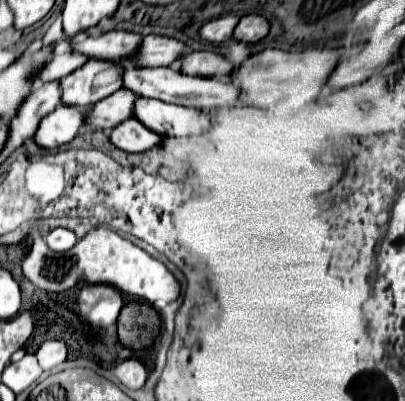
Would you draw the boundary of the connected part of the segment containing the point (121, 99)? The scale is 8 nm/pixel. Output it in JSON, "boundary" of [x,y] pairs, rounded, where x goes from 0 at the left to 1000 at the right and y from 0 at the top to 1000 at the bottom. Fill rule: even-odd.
{"boundary":[[[289,224],[274,239],[244,249],[235,264],[225,264],[210,284],[210,309],[220,319],[240,324],[279,324],[304,299],[323,294],[323,264],[338,239],[323,234],[323,224]]]}

